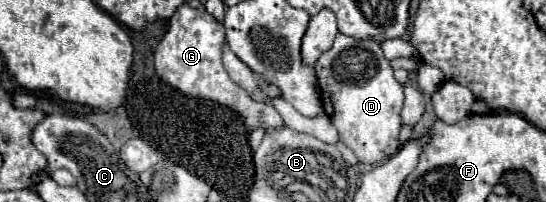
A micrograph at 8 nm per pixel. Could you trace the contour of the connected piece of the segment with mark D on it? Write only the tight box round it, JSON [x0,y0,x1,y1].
[316,34,404,164]

